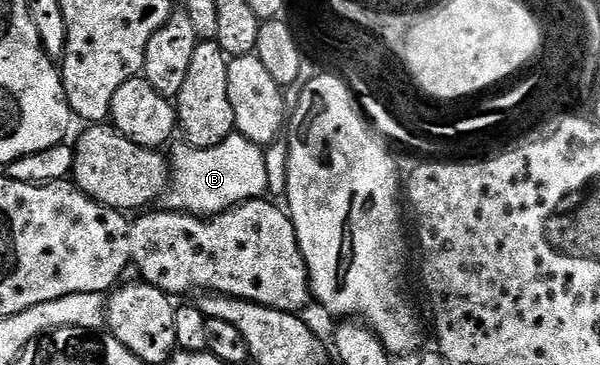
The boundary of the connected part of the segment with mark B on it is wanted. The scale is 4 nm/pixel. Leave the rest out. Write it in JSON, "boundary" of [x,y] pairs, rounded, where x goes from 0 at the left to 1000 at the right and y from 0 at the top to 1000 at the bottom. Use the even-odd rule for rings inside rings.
{"boundary":[[[397,359],[362,392],[362,403],[320,408],[310,392],[300,400],[282,430],[285,490],[275,532],[280,575],[348,597],[377,573],[388,573],[407,551],[437,542],[447,526],[442,416]]]}

